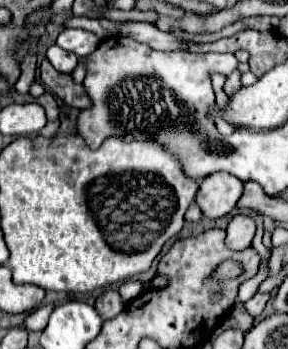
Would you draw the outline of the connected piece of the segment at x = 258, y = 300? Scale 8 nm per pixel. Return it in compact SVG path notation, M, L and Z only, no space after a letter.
M256 293L250 301L244 303L244 309L246 309L252 317L258 317L258 315L264 311L264 305L266 305L268 299L270 299L268 293Z

